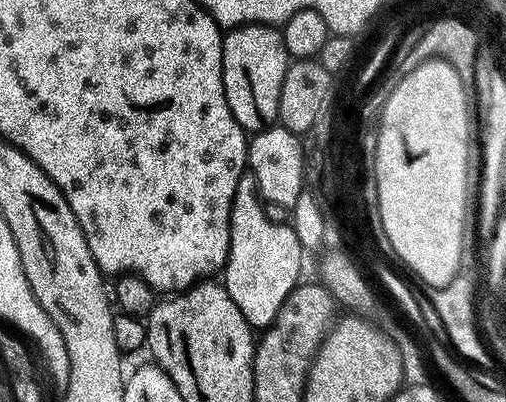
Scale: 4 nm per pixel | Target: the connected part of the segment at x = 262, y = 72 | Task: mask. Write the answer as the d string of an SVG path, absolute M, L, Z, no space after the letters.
M263 23L234 27L224 32L221 48L225 100L235 121L239 121L239 125L247 133L264 131L266 127L276 124L280 89L291 64L280 30L276 26Z

